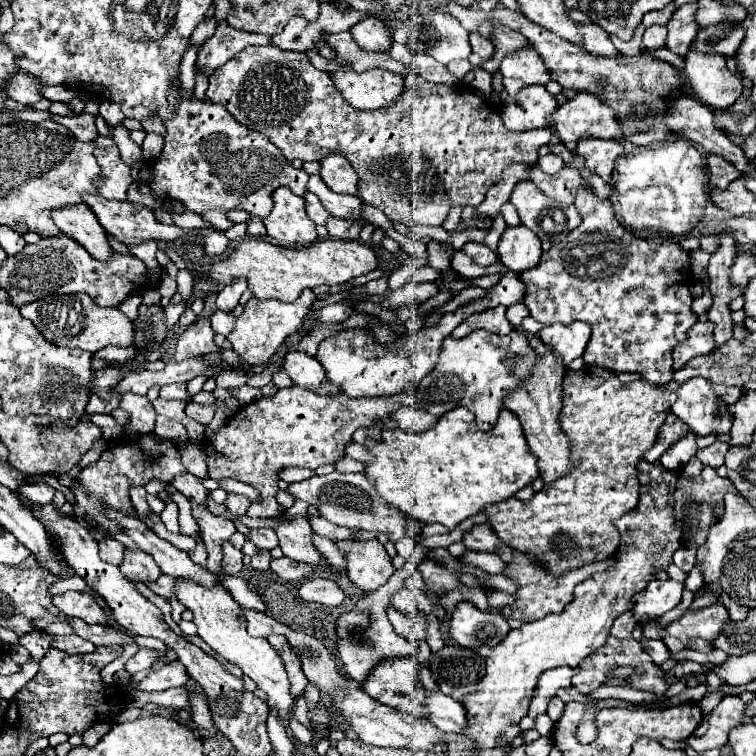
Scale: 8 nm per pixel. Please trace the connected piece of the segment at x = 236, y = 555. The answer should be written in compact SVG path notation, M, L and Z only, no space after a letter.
M231 542L223 544L223 572L229 576L235 576L239 572L239 568L243 568L243 554L241 550L237 550Z

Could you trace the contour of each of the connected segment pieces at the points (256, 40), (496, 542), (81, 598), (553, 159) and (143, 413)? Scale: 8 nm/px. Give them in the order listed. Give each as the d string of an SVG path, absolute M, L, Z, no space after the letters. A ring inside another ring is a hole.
M219 22L217 32L209 40L205 40L199 52L195 70L205 76L211 76L217 68L221 68L245 46L259 46L259 44L269 44L269 42L271 38L268 35L235 30L227 22Z
M479 524L463 536L463 544L469 550L477 550L477 552L497 552L497 548L503 542L499 540L499 536L495 534L495 530L489 524Z
M65 592L55 596L55 606L71 618L81 618L87 624L105 624L105 610L95 602L91 592Z
M549 152L547 156L539 156L537 166L539 166L541 170L545 170L545 172L555 174L555 170L559 170L559 168L563 166L563 158L557 156L557 154L551 154L551 152Z
M127 392L127 394L121 396L121 410L129 412L129 416L131 416L129 422L123 426L125 432L129 432L129 434L153 432L153 428L155 428L155 408L149 402L149 398Z

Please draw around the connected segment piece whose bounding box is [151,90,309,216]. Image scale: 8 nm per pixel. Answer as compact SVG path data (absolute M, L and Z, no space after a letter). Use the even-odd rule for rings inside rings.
M171 90L171 106L177 106L175 118L169 118L165 122L167 136L161 156L151 164L153 170L153 182L151 190L161 198L181 200L191 212L201 214L203 210L233 210L241 208L247 210L253 216L267 216L271 212L271 192L279 186L289 186L295 194L305 196L309 174L305 170L297 170L291 166L291 162L281 154L281 150L269 142L263 134L257 134L255 130L249 130L247 126L235 122L235 118L225 110L221 104L213 104L209 100L201 102L193 98L191 102L185 102L179 98L177 90Z

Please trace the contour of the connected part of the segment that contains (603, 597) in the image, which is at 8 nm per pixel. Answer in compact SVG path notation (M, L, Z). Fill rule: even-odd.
M639 462L639 482L641 482L641 498L639 504L633 512L629 512L627 516L619 518L617 528L621 532L621 546L619 546L619 566L615 566L615 570L611 570L611 574L601 574L599 578L591 578L591 582L581 582L575 588L575 598L573 602L569 602L563 610L563 614L549 614L537 622L531 624L523 624L521 628L511 630L503 642L499 642L499 646L491 648L487 654L487 674L483 676L483 680L479 682L477 690L473 694L467 694L468 706L477 708L479 711L473 714L473 711L467 708L467 730L463 730L463 734L467 738L471 738L479 748L495 748L495 742L511 742L521 730L519 730L519 722L521 718L527 716L527 708L529 708L529 700L533 696L535 690L535 682L539 678L541 672L549 670L549 668L557 668L557 666L579 666L581 660L585 660L591 652L595 652L599 646L605 644L605 640L609 638L613 620L631 610L633 608L633 596L639 594L649 580L653 580L653 572L663 568L667 570L667 566L671 564L671 556L673 552L683 544L683 524L689 516L687 510L687 500L693 498L697 504L701 502L709 502L711 506L721 504L723 496L727 492L735 492L735 486L731 486L729 478L721 478L717 476L717 472L713 468L705 468L703 474L699 478L687 480L681 478L679 474L667 474L667 470L663 470L663 466L659 466L659 462L649 464L649 462Z

